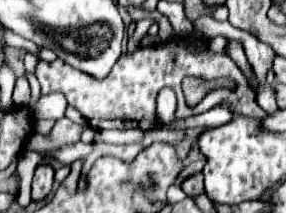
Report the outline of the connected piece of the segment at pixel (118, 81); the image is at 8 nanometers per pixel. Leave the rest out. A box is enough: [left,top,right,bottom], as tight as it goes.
[36,37,266,131]

